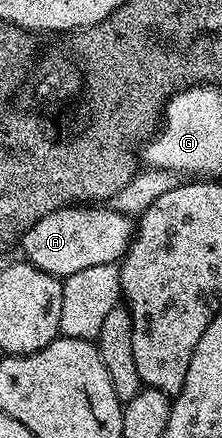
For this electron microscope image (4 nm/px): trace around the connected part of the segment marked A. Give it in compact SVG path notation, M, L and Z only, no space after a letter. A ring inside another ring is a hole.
M75 205L61 207L48 217L40 217L32 229L22 234L20 248L25 262L36 269L55 277L65 277L89 269L91 265L118 263L130 247L136 223L131 216L124 215L106 205Z

